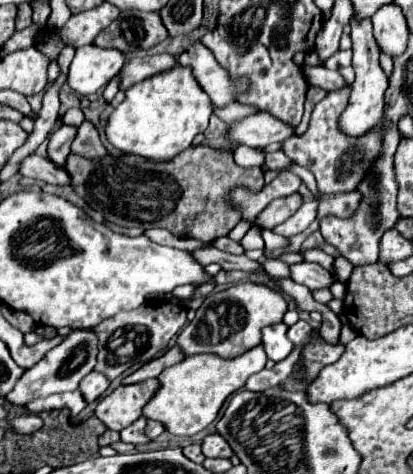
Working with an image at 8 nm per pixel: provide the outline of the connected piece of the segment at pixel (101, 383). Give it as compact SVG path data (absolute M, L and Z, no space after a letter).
M88 373L82 379L78 391L82 393L84 401L90 403L90 401L96 401L108 389L108 385L110 385L110 381L106 377L100 377L100 373Z

